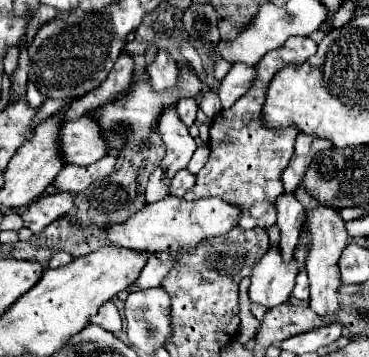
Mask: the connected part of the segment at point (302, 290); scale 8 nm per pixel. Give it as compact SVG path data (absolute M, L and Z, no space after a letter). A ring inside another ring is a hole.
M299 270L299 274L297 274L297 284L293 288L293 296L297 300L307 300L309 298L309 280L307 280L305 270Z

